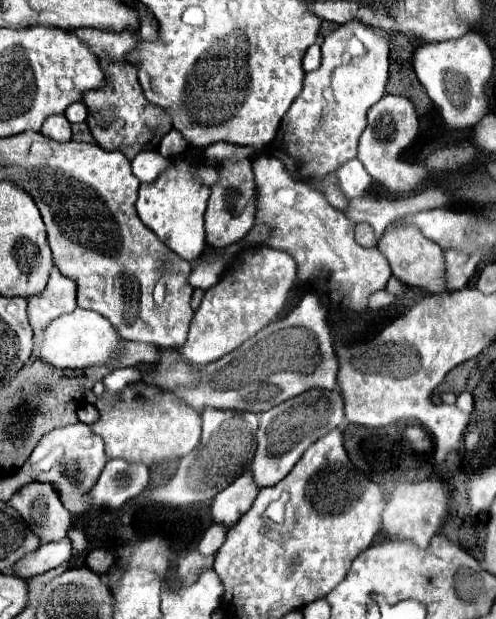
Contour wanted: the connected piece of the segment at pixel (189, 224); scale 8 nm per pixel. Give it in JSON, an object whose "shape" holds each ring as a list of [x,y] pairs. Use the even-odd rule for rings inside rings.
{"shape":[[[189,149],[181,155],[175,155],[169,163],[169,169],[153,181],[153,185],[141,183],[139,199],[137,199],[137,213],[139,219],[179,257],[185,261],[195,261],[205,251],[205,229],[203,229],[203,213],[207,207],[207,199],[211,189],[193,177],[193,169],[199,169],[201,161],[199,155]]]}

